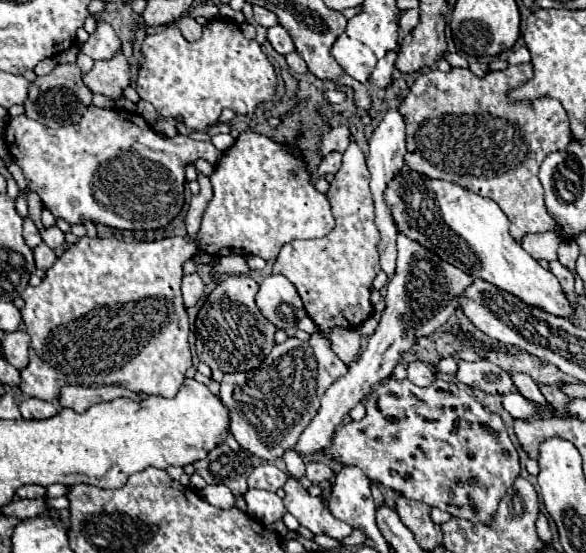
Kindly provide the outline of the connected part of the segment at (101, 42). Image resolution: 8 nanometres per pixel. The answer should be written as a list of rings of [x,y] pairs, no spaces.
[[[97,21],[97,31],[89,37],[87,43],[81,43],[79,47],[81,53],[89,55],[91,59],[111,59],[121,51],[121,41],[109,23]]]

